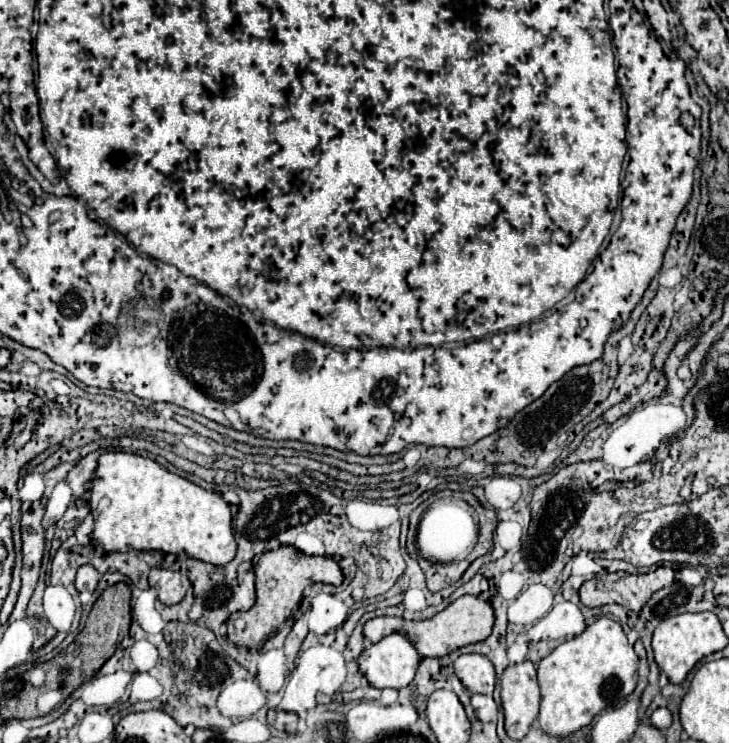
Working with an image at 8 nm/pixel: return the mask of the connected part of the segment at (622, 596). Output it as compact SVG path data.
M659 566L657 570L653 572L647 572L647 574L627 574L627 572L615 572L615 574L609 574L609 572L603 572L587 582L583 582L581 590L579 590L579 598L585 606L589 608L597 608L597 606L603 606L603 604L621 604L625 610L631 610L631 612L639 613L641 608L645 606L645 602L661 588L665 588L667 584L673 584L673 570L669 566Z

